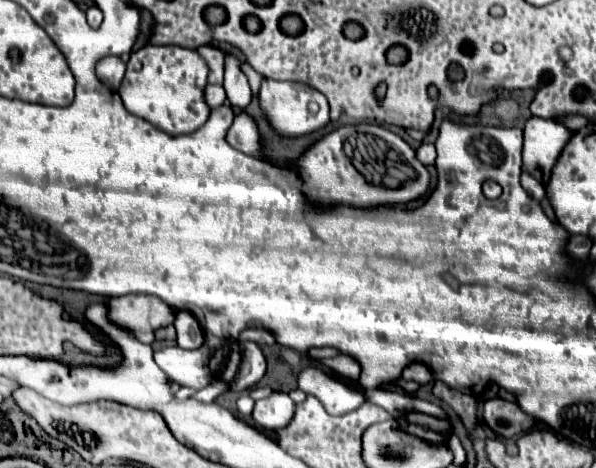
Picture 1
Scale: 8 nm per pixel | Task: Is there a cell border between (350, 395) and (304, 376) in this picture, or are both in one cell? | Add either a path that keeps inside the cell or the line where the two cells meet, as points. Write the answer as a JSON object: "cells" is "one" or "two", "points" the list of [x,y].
{"cells":"one","points":[[327,384]]}

